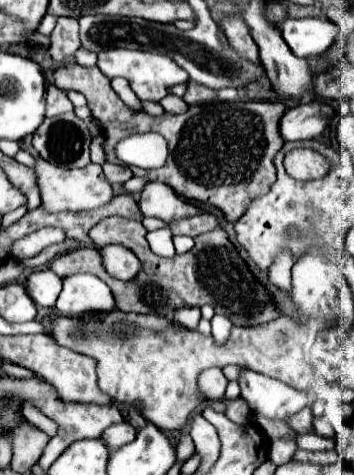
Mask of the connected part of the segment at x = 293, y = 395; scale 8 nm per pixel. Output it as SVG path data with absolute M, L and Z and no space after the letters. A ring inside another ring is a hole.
M241 367L239 371L241 397L249 407L269 419L287 419L307 405L307 395L285 383Z

